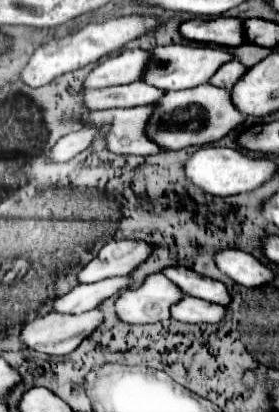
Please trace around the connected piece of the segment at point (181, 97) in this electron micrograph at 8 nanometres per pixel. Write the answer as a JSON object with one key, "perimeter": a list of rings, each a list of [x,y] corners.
{"perimeter":[[[200,85],[186,91],[168,91],[154,103],[154,111],[146,121],[146,137],[162,151],[184,149],[190,145],[206,145],[222,139],[228,131],[244,121],[244,115],[230,103],[230,91],[212,85]]]}

